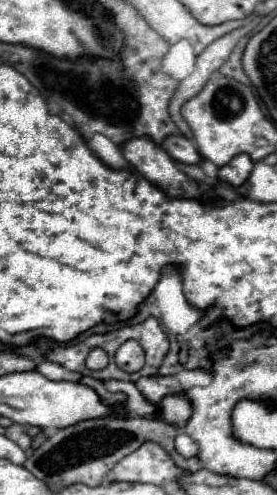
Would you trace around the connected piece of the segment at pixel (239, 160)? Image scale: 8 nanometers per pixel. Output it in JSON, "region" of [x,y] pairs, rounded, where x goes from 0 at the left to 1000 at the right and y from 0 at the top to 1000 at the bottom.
{"region":[[[863,311],[827,331],[791,339],[791,364],[841,372],[841,376],[870,376],[899,360],[906,343],[913,343],[906,319],[892,311]]]}

